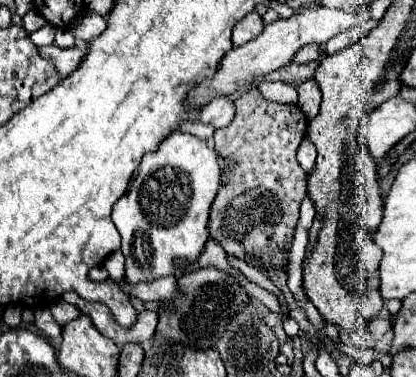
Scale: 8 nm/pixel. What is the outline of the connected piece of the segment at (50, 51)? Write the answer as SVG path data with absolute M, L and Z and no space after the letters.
M57 45L39 47L39 53L41 53L45 59L49 59L49 61L57 67L57 71L59 71L61 79L63 79L65 75L73 73L73 71L79 67L79 63L83 61L83 57L87 55L87 51L85 51L85 49L79 49L79 47L59 49Z

